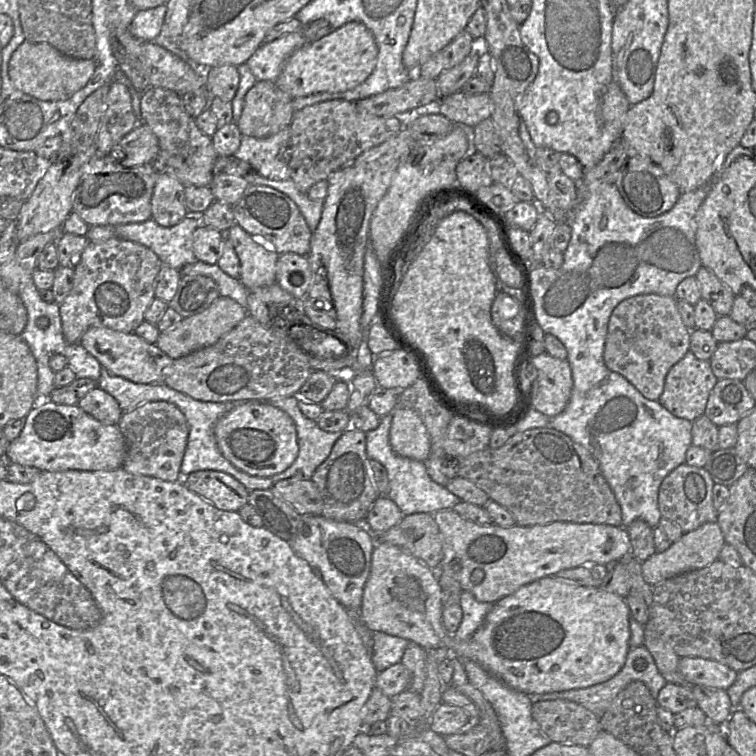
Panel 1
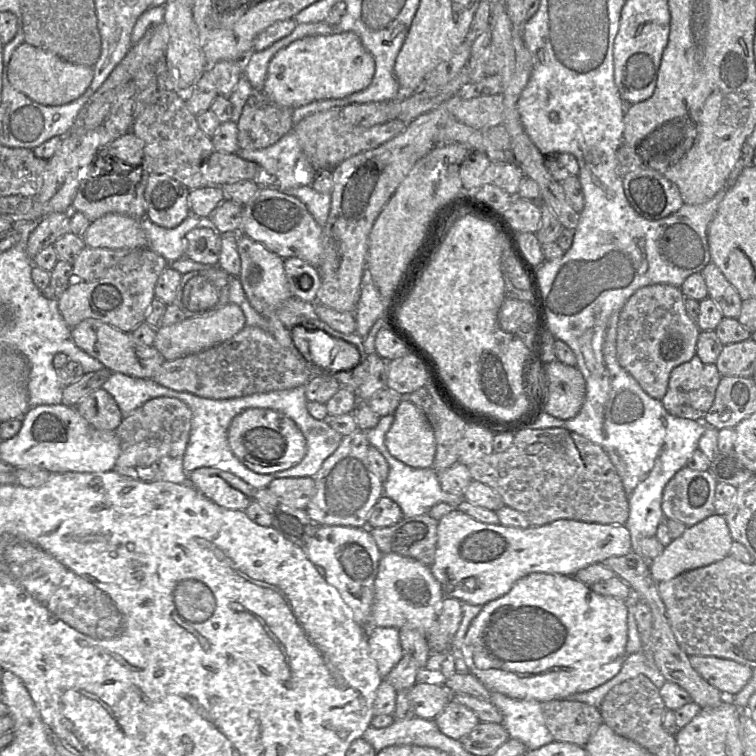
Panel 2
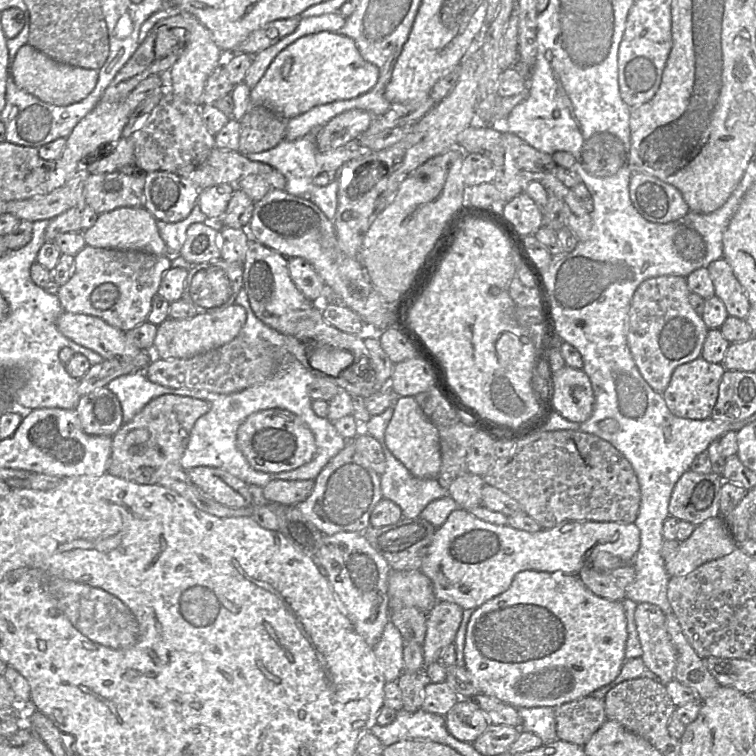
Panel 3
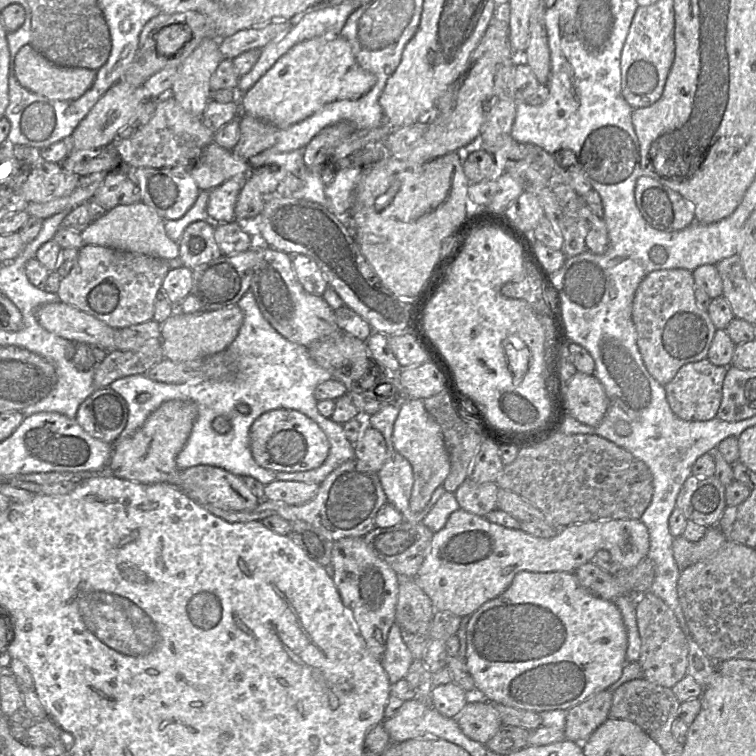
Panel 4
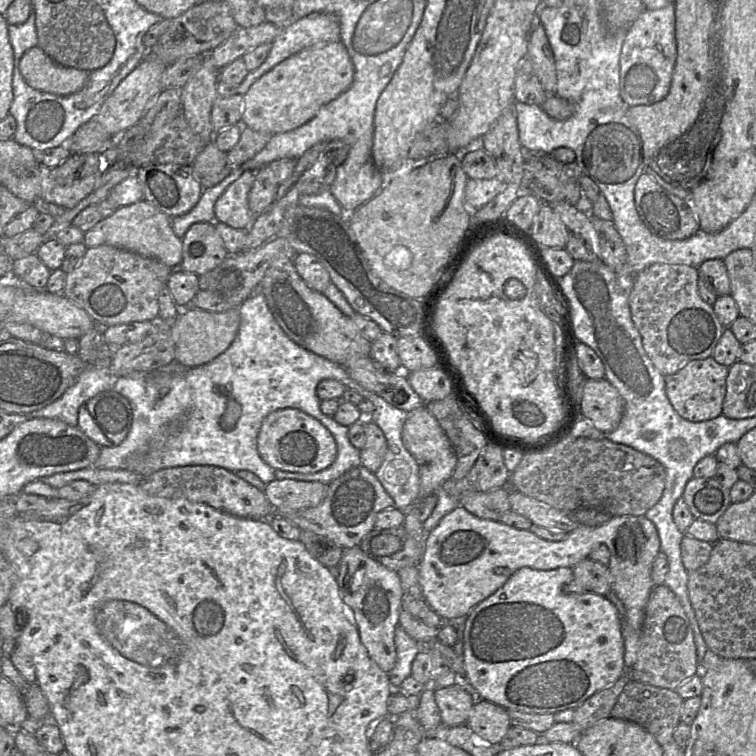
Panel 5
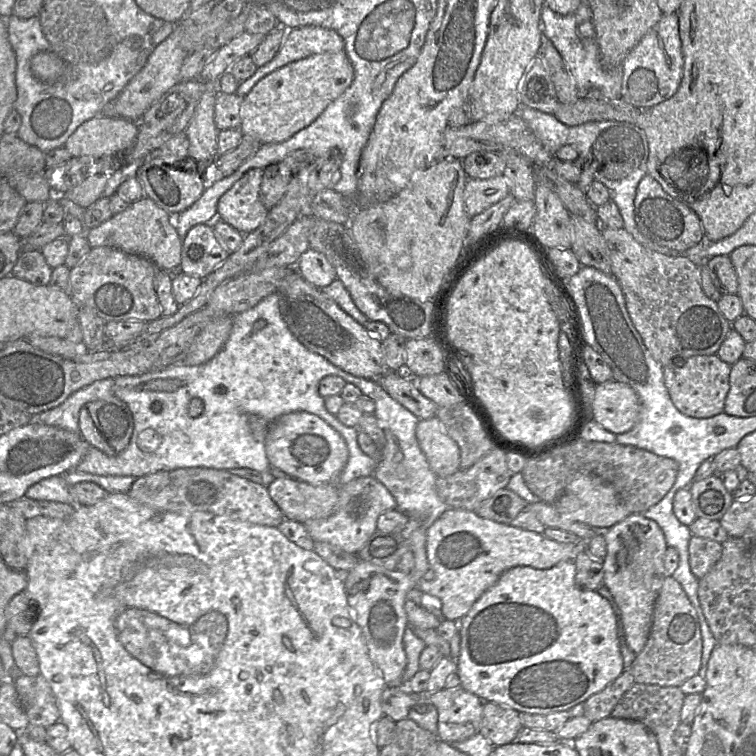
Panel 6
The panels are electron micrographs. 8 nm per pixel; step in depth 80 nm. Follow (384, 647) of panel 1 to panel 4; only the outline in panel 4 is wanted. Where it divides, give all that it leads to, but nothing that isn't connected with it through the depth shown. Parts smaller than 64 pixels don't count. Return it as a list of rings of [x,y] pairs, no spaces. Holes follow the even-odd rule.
[[[395,622],[390,628],[386,649],[380,658],[390,685],[405,679],[413,661],[413,656],[403,641],[401,628]]]

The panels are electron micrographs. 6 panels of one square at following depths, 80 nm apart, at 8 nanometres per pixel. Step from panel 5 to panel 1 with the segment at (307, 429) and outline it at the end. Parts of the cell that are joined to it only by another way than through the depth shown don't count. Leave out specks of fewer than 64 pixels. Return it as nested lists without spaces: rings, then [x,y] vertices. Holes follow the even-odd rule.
[[[248,400],[236,406],[217,421],[214,434],[222,455],[236,468],[253,476],[272,477],[283,472],[299,452],[293,419],[265,401]]]

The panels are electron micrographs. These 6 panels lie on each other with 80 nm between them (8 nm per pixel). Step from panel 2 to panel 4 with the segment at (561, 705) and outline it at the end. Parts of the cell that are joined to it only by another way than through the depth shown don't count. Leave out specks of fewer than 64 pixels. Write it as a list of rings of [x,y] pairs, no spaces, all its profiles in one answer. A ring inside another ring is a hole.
[[[604,690],[570,708],[566,715],[564,734],[566,740],[576,744],[587,741],[608,718],[613,692]]]

